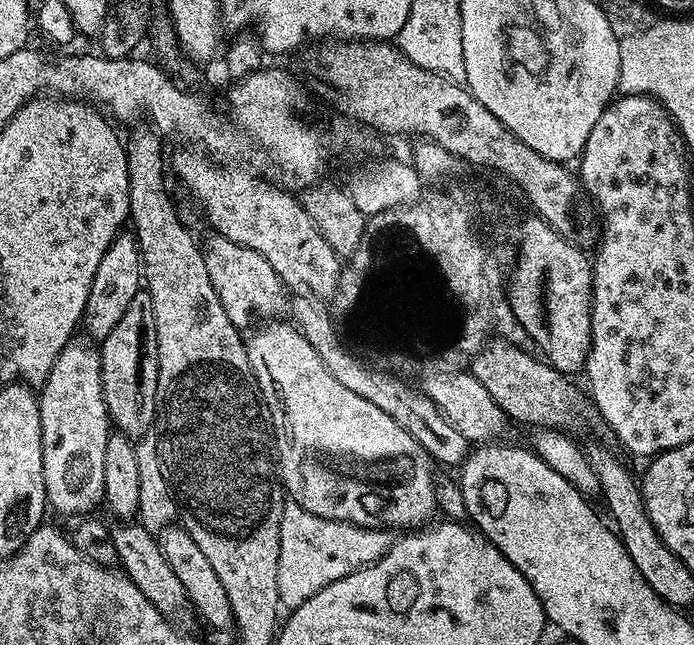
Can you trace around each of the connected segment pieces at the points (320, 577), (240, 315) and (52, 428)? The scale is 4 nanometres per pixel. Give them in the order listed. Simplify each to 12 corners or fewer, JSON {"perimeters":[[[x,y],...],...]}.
{"perimeters":[[[285,503],[281,605],[382,559],[387,528],[327,520]],[[212,234],[202,251],[227,317],[246,328],[289,311],[256,250]],[[69,340],[38,392],[48,508],[101,507],[100,350]]]}

